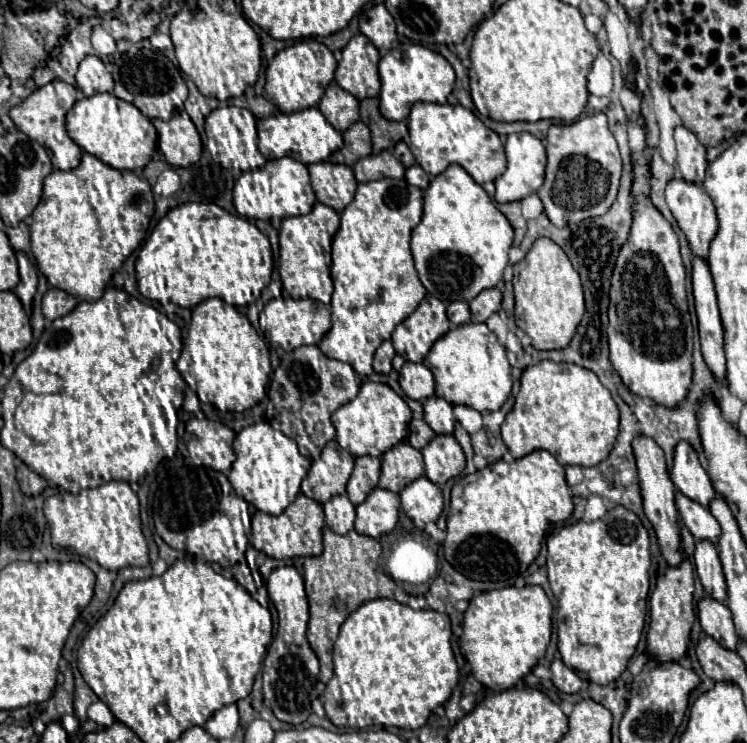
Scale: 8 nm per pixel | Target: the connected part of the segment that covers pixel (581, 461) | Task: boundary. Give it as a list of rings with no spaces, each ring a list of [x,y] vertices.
[[[541,360],[525,368],[521,390],[515,398],[513,410],[501,426],[501,436],[513,458],[521,458],[533,450],[547,450],[561,464],[597,466],[607,458],[607,452],[611,452],[617,428],[617,404],[595,372],[577,364]]]

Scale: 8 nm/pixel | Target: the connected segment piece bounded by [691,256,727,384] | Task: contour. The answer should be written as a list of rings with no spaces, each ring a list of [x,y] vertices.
[[[693,256],[693,276],[691,278],[693,278],[693,296],[695,296],[695,312],[697,312],[697,320],[699,320],[699,340],[701,340],[703,358],[705,358],[707,366],[711,368],[713,376],[721,378],[721,382],[727,384],[727,380],[723,376],[723,326],[719,324],[719,308],[717,308],[717,300],[715,300],[715,288],[713,288],[709,264],[705,258]]]

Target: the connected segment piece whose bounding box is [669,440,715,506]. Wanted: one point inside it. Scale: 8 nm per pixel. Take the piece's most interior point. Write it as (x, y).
(688, 474)

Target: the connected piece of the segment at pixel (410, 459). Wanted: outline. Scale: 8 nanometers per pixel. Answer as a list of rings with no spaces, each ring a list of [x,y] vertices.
[[[399,442],[383,454],[379,486],[391,492],[401,492],[407,484],[423,474],[423,454],[411,444]]]

